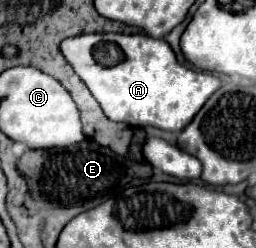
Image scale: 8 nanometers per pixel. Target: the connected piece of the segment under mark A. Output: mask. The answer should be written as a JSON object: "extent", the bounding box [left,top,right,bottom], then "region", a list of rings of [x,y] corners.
{"extent":[61,33,221,131],"region":[[[89,33],[69,37],[61,45],[63,55],[75,73],[87,83],[91,95],[111,121],[131,127],[157,127],[163,131],[183,131],[207,99],[221,87],[211,72],[194,71],[181,65],[163,39],[125,33]]]}

